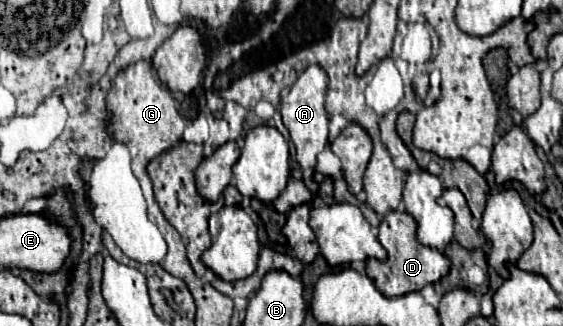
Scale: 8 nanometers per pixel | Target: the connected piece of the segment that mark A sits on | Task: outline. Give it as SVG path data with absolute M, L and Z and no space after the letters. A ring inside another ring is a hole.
M309 65L293 83L287 97L281 99L281 109L279 109L283 115L283 125L289 129L291 141L295 143L295 151L297 151L295 157L303 171L303 181L311 193L317 193L317 183L313 181L317 155L325 149L327 137L329 137L329 127L327 127L329 115L325 111L325 91L327 91L327 73L319 65Z

